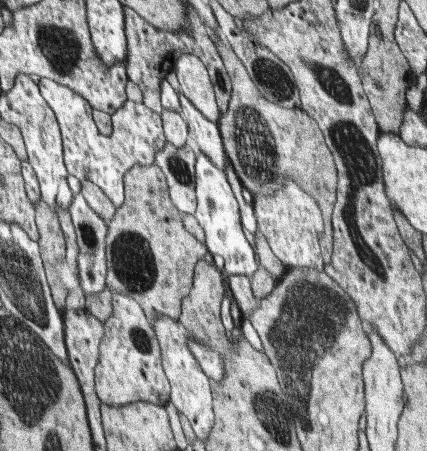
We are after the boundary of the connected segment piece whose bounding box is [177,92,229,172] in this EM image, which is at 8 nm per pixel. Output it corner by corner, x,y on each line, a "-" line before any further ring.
184,93
177,94
182,110
182,116
186,121
191,143
195,149
202,151
218,169
226,172
226,161
229,161
224,150
220,130
218,124
206,119
204,115
192,102
187,100

